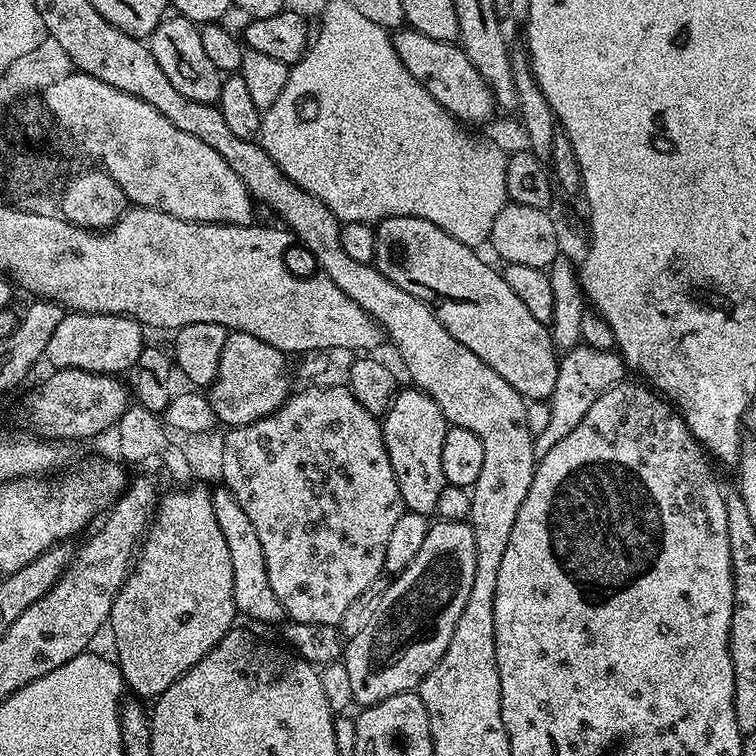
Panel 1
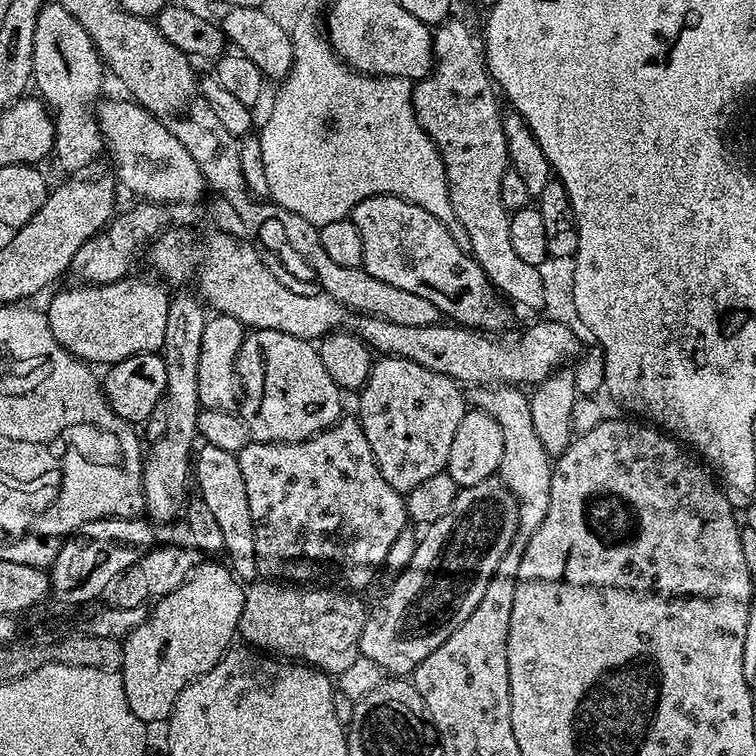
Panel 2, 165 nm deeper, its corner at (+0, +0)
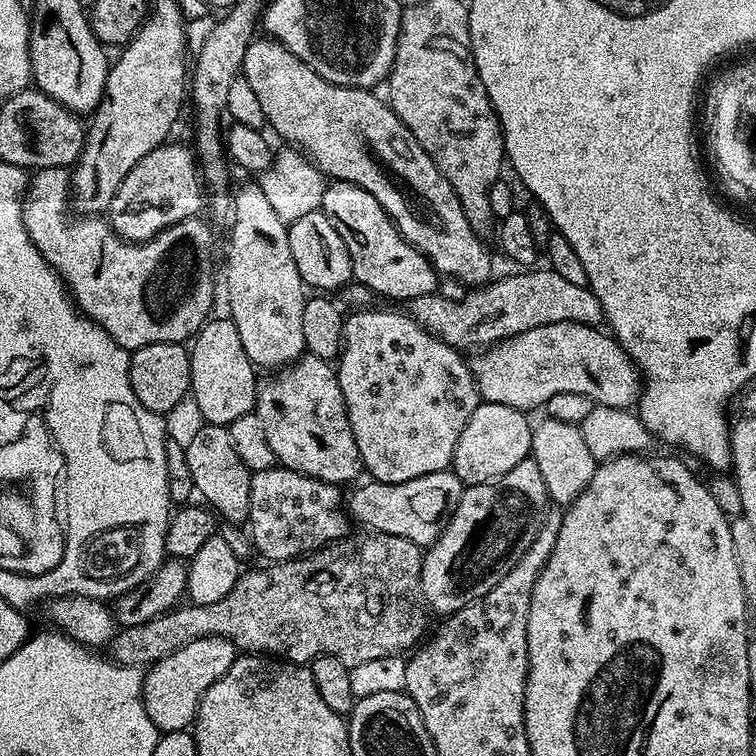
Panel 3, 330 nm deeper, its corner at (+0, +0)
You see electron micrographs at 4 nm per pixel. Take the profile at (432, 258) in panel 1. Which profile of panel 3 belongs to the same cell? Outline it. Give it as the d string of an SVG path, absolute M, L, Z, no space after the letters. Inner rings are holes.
M332 180L324 189L319 211L323 212L326 218L330 218L330 226L338 230L342 242L346 242L346 250L350 250L352 280L355 283L366 286L377 297L389 296L392 300L404 300L403 302L411 302L419 296L431 296L437 291L436 269L423 254L414 250L414 246L410 246L410 242L406 242L406 238L400 236L400 231L394 226L386 210L378 206L378 198L374 198L370 190L362 190L357 184L345 180Z

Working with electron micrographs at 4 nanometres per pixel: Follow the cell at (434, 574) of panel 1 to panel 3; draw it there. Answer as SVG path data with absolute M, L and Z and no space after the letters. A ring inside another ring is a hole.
M531 458L518 462L502 478L465 487L440 536L423 553L420 562L423 603L447 618L482 598L486 590L494 590L510 574L510 566L534 542L534 534L538 534L549 507L546 484Z

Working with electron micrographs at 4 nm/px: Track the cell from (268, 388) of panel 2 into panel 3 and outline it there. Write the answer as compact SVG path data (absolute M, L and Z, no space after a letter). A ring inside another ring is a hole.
M305 354L269 376L272 377L256 389L254 411L258 422L262 422L262 434L266 434L266 442L270 442L270 450L274 450L277 461L298 474L306 474L327 484L345 486L350 483L362 472L362 465L358 442L354 442L354 430L350 430L350 418L336 377L336 368L327 360Z

